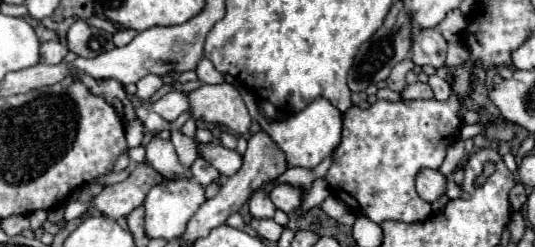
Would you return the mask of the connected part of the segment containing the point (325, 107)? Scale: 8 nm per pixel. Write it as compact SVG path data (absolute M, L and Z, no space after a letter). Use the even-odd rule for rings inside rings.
M240 85L240 95L242 95L242 99L244 99L244 103L246 103L252 119L258 121L262 125L262 129L272 137L272 141L284 151L288 167L314 169L326 155L330 155L338 147L340 133L342 133L342 113L330 101L326 101L326 99L320 97L314 103L310 103L304 111L294 113L290 119L268 123L264 119L264 115L256 107L256 97L244 85Z

